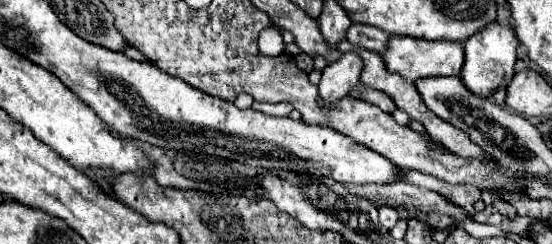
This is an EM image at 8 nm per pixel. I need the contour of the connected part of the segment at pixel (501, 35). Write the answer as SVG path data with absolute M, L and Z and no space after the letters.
M497 20L489 24L489 28L481 28L481 32L469 36L469 40L465 40L465 64L461 72L463 84L477 96L485 96L485 98L491 96L499 86L507 86L515 74L513 66L517 62L517 54L515 54L517 46L519 40L517 34L513 32L513 26L511 24L503 26Z

